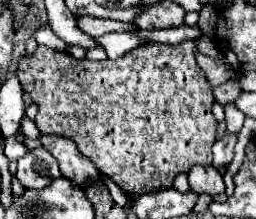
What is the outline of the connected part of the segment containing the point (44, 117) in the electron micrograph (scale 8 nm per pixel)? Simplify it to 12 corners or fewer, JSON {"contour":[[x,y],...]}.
{"contour":[[197,39],[17,77],[41,133],[137,197],[211,165]]}

